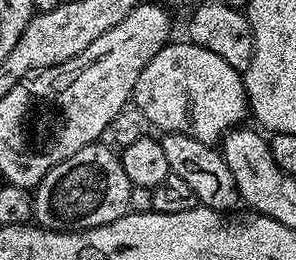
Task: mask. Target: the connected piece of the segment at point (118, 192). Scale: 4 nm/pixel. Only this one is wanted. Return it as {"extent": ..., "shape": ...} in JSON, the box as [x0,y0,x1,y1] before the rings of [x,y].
{"extent":[33,141,131,231],"shape":[[[96,141],[45,173],[33,191],[33,219],[50,231],[88,231],[90,227],[112,223],[128,214],[131,189],[122,158],[112,148]]]}

